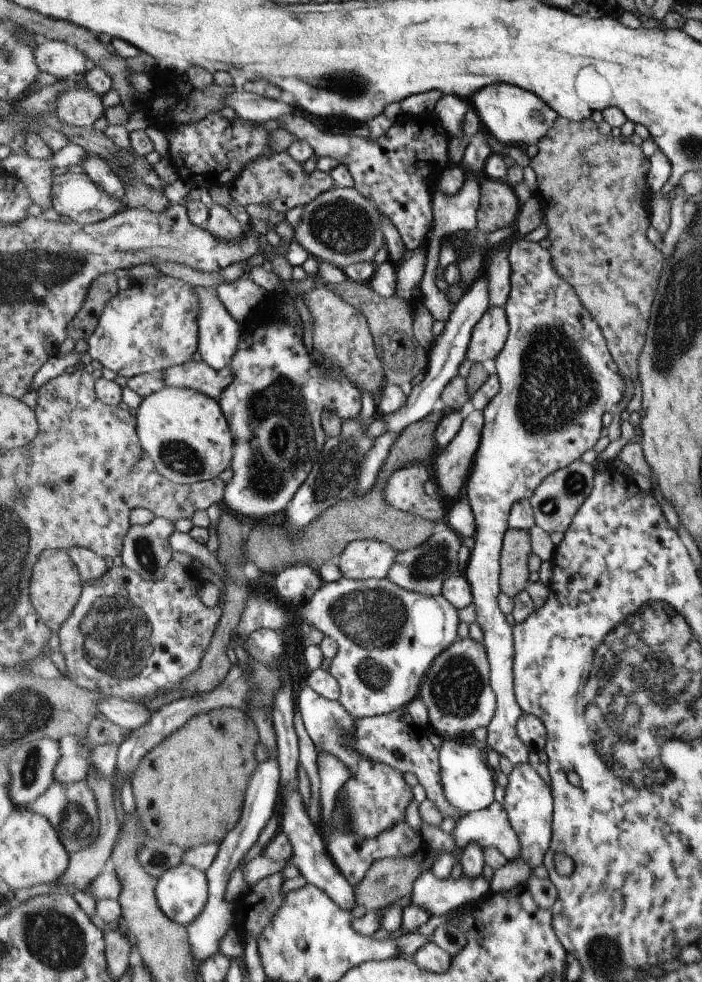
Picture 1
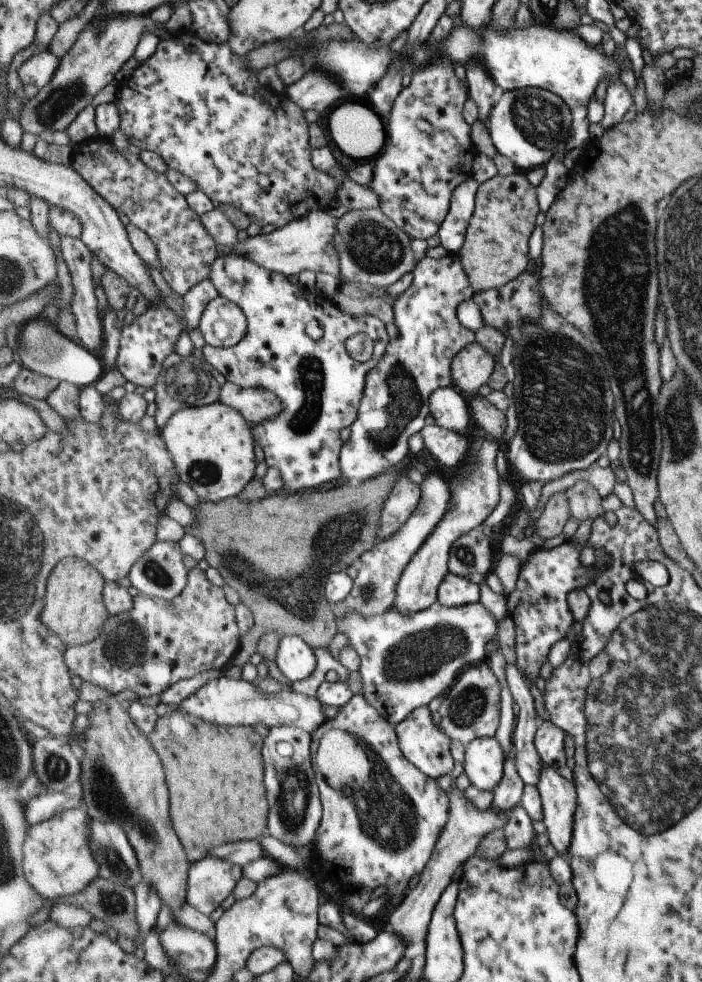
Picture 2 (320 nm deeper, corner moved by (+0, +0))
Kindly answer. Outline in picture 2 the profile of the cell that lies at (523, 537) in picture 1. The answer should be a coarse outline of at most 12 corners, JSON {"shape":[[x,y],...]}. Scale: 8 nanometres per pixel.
{"shape":[[566,492],[549,497],[535,527],[544,540],[563,534],[572,512]]}

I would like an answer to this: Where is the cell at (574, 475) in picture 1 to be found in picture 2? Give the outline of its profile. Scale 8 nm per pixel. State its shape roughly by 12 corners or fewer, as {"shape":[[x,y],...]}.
{"shape":[[577,481],[565,490],[579,523],[606,517],[593,484]]}

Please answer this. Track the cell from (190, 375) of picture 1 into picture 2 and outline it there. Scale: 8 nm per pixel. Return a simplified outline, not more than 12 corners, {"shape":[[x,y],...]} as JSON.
{"shape":[[223,380],[219,402],[253,426],[284,411],[275,392]]}

